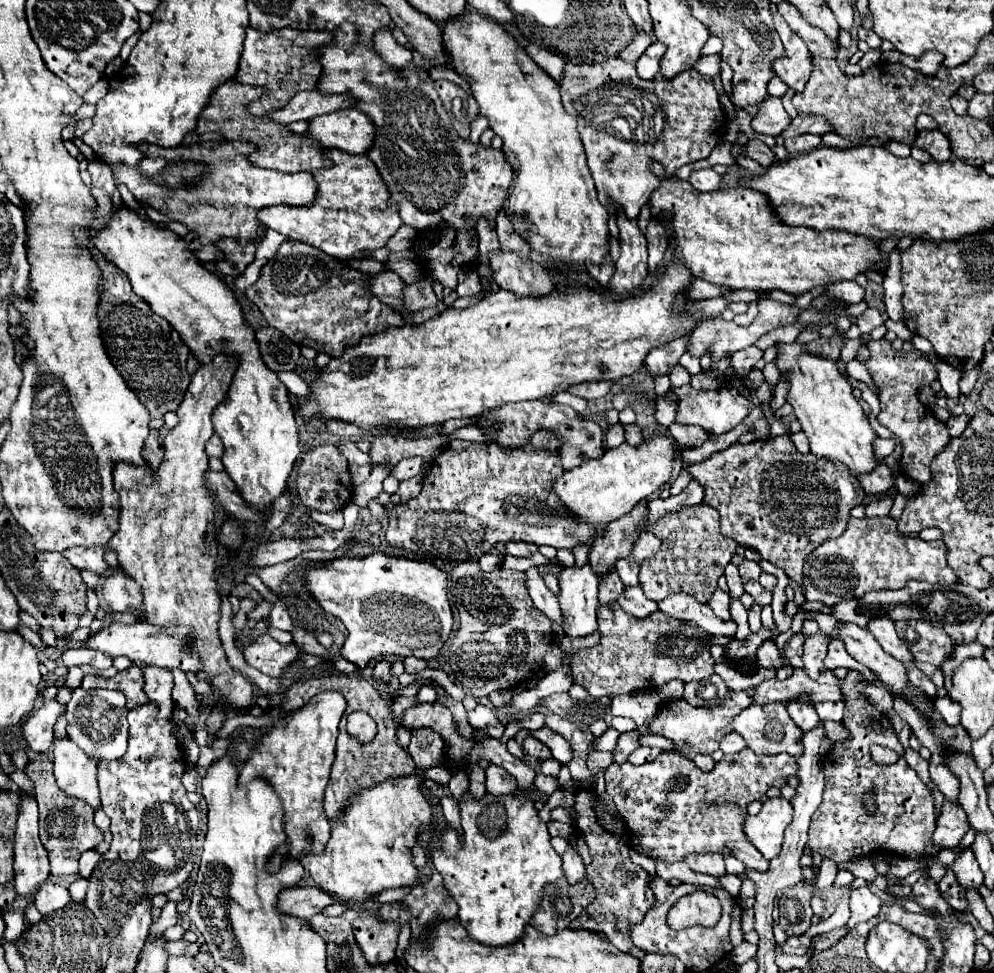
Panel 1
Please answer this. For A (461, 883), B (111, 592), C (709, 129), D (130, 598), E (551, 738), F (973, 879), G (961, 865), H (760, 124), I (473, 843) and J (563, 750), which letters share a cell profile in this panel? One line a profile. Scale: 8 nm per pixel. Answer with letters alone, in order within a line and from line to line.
A I
B D
C
E J
F G
H

